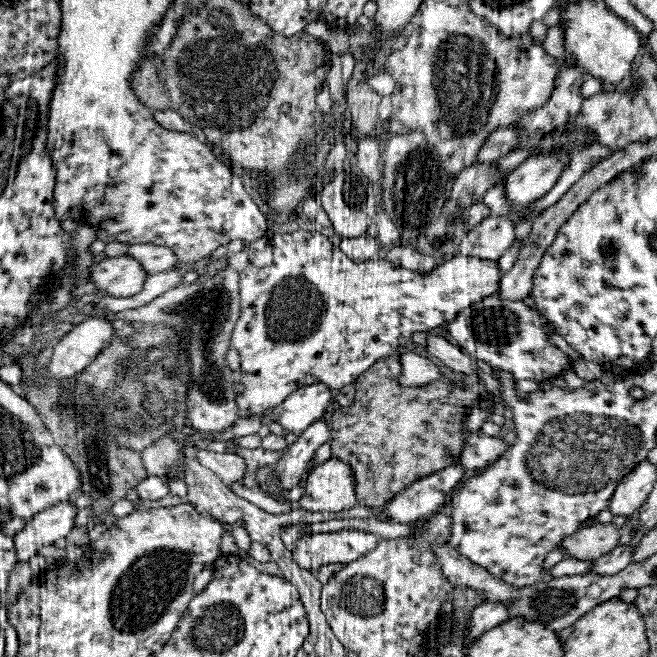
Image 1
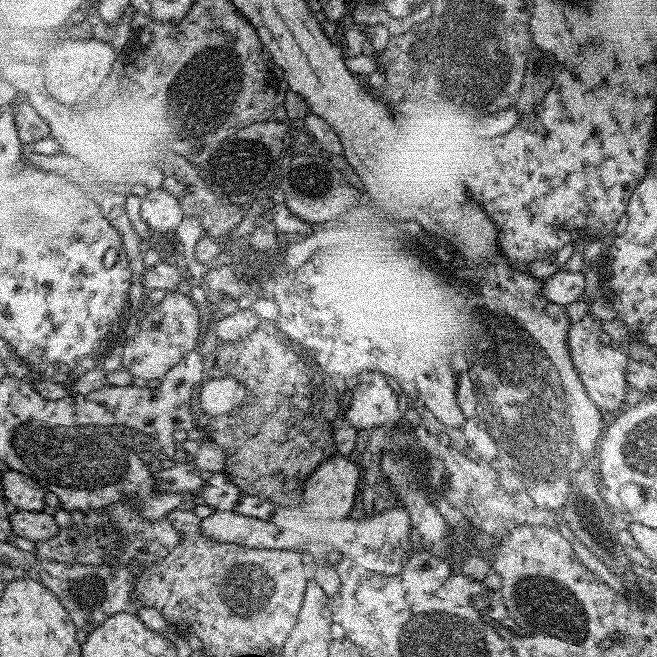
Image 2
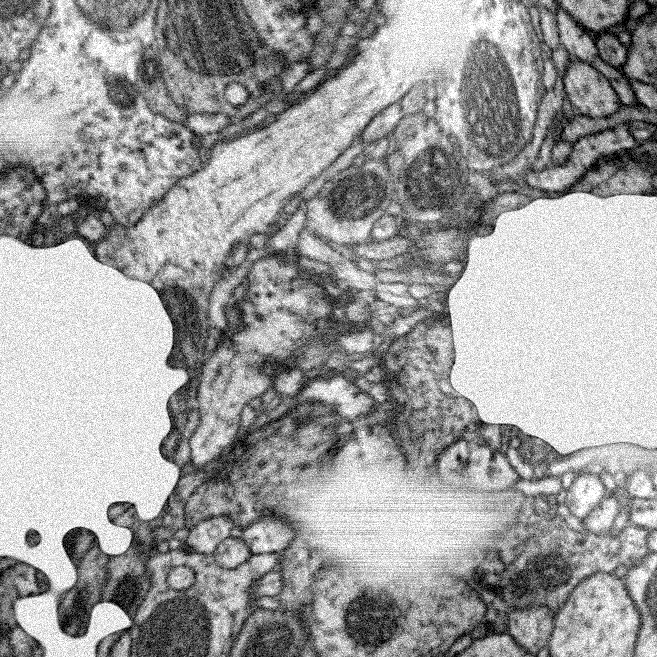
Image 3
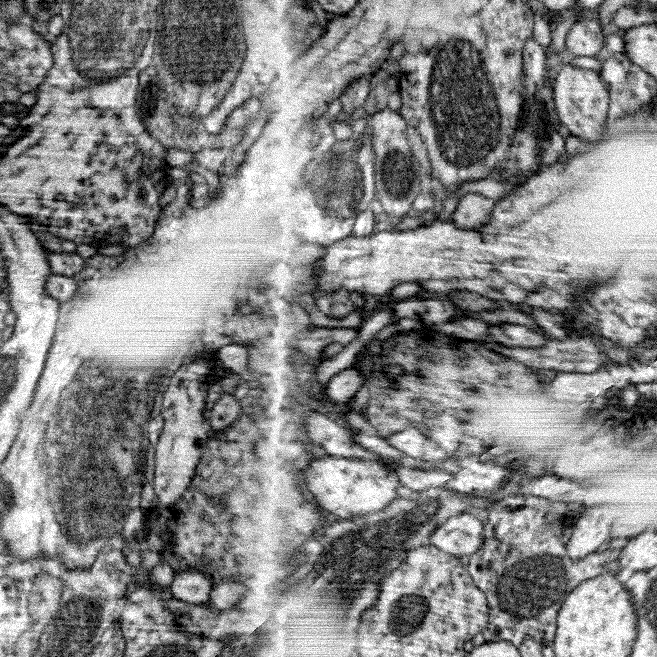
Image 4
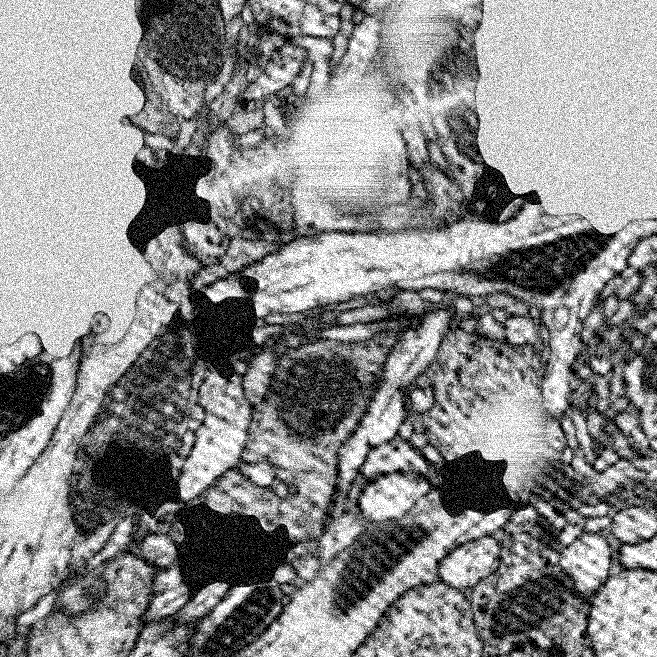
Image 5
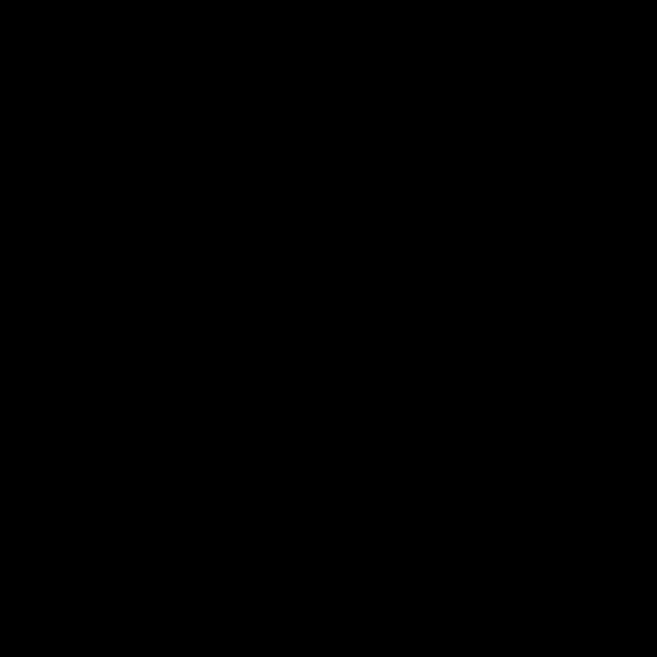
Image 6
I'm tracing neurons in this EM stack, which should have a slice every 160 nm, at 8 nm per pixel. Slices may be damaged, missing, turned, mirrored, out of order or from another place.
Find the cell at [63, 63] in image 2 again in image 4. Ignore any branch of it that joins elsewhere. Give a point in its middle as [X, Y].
[581, 100]

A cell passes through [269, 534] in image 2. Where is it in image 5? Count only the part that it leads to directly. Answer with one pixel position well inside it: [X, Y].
[469, 565]

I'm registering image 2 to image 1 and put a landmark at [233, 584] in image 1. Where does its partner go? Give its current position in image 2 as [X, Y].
[415, 599]

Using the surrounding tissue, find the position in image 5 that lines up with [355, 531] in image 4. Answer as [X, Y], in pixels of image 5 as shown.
[379, 540]

